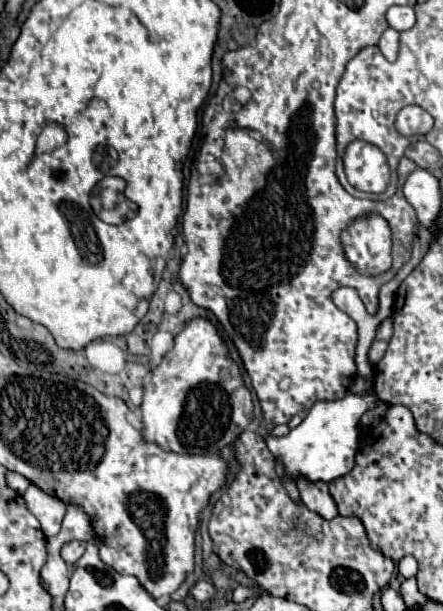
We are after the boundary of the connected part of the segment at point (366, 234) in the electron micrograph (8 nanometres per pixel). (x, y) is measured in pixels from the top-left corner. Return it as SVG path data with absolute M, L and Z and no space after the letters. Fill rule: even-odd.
M382 216L356 218L342 234L346 258L364 274L382 274L390 268L392 234Z

